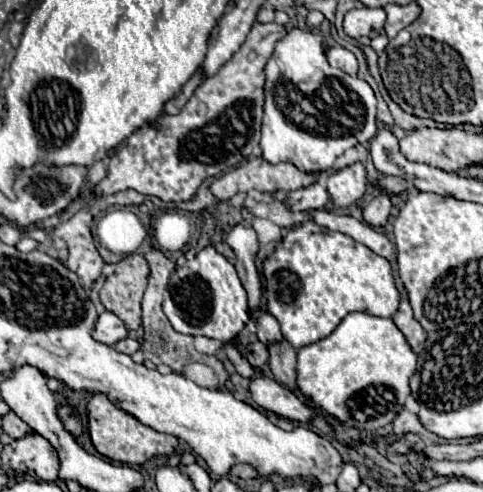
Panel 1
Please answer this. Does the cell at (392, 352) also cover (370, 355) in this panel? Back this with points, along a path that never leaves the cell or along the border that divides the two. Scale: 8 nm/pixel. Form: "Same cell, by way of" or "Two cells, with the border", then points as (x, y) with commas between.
Same cell, by way of (381, 353)

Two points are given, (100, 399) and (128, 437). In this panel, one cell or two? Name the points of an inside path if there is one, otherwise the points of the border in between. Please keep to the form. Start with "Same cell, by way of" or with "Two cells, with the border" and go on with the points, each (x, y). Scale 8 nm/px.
Same cell, by way of (110, 420)

